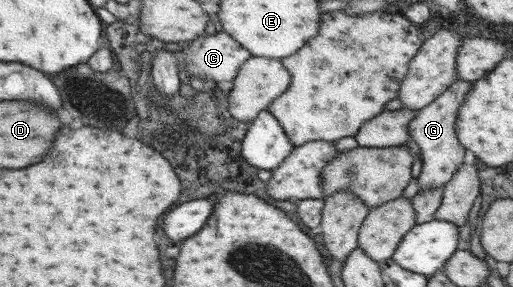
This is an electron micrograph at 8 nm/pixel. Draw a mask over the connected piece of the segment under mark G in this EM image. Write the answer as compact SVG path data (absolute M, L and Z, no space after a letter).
M454 81L433 102L418 109L414 118L408 123L409 144L414 144L419 148L419 157L422 160L420 173L416 177L420 185L418 193L426 189L442 188L442 185L451 179L454 171L462 164L462 156L466 149L456 138L455 118L460 104L470 89L471 82Z

